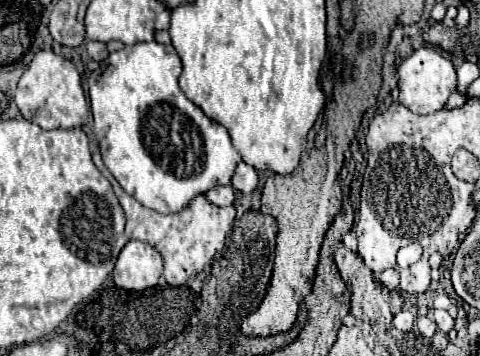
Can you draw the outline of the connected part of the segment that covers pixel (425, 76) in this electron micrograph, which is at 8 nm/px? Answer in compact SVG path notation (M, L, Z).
M421 46L411 56L407 56L397 68L397 74L399 74L399 102L415 114L433 114L441 110L447 98L453 92L457 92L457 74L453 62L431 46Z

